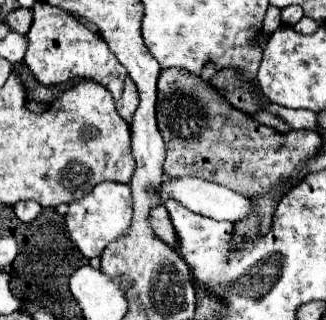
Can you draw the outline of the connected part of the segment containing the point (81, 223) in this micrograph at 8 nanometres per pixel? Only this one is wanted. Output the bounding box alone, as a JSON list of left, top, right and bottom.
[66,182,132,258]

